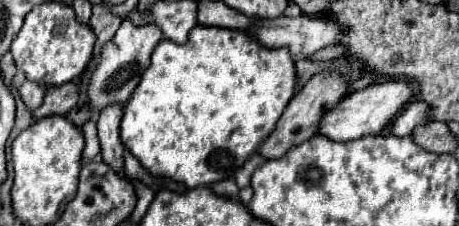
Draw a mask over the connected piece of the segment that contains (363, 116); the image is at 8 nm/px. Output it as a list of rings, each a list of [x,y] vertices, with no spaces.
[[[379,80],[363,90],[347,94],[335,108],[323,114],[319,124],[319,134],[329,136],[337,142],[349,142],[367,134],[381,134],[395,120],[395,116],[413,100],[415,90],[403,80]]]

